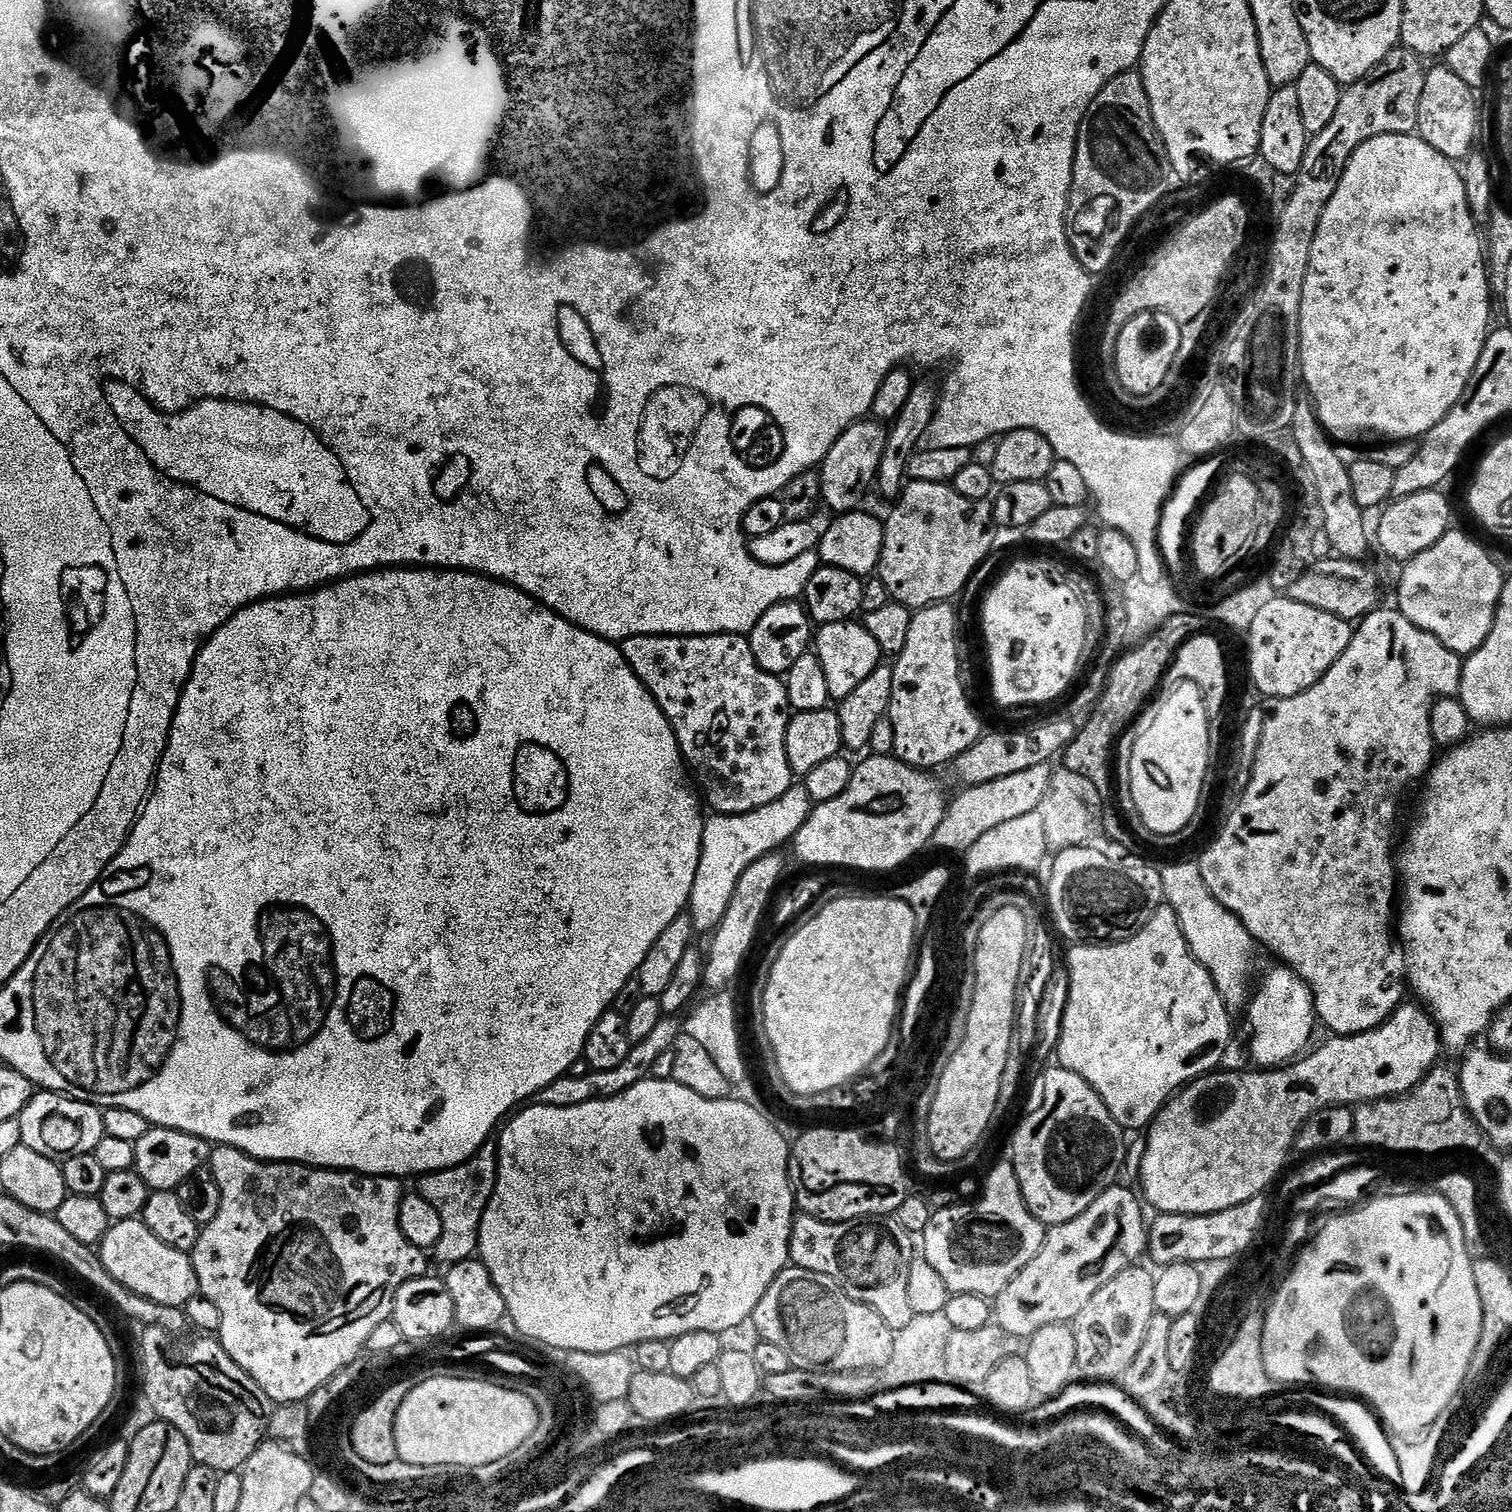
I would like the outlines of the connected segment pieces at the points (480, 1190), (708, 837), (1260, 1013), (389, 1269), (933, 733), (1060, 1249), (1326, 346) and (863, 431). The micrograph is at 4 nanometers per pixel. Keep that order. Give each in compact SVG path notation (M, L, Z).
M495 1143L483 1144L466 1162L441 1172L425 1172L419 1177L418 1195L426 1198L438 1210L438 1218L442 1218L442 1238L438 1238L434 1249L435 1263L437 1260L443 1266L451 1266L477 1255L482 1214L496 1185L496 1149Z
M796 782L790 790L786 790L786 794L782 794L782 798L774 798L770 806L758 806L758 810L733 816L712 814L705 819L700 861L688 899L692 927L697 933L711 934L720 927L741 874L758 862L758 858L779 853L783 844L784 847L791 845L798 830L806 826L806 818L810 818L813 807L803 783Z
M1276 967L1280 968L1269 970L1268 977L1261 982L1260 989L1258 984L1246 1005L1248 1052L1256 1063L1253 1065L1260 1070L1271 1070L1295 1061L1309 1047L1308 1038L1312 1034L1312 1027L1318 1024L1308 983L1301 980L1291 968Z
M223 1146L213 1147L210 1167L218 1182L222 1202L214 1222L201 1227L198 1242L190 1253L194 1274L200 1283L199 1295L210 1298L210 1302L218 1306L218 1314L221 1315L218 1339L226 1354L238 1367L246 1370L246 1374L250 1374L258 1386L262 1386L269 1401L276 1406L303 1404L320 1386L330 1383L340 1371L361 1359L360 1351L365 1351L370 1334L378 1330L382 1322L392 1319L394 1298L400 1287L406 1282L417 1280L419 1276L429 1275L429 1253L414 1246L414 1242L402 1234L400 1202L406 1195L405 1189L400 1189L401 1181L394 1176L366 1176L363 1172L342 1172L335 1168L309 1168L307 1164L255 1160L242 1150Z
M951 603L932 604L919 609L910 622L910 635L906 638L906 650L895 657L892 670L892 705L887 717L893 722L894 755L909 766L936 770L939 764L951 765L956 757L974 746L982 735L980 720L964 693L960 681L960 648L956 645L956 612Z
M1113 1186L1107 1188L1098 1199L1078 1218L1074 1218L1065 1224L1051 1225L1045 1231L1042 1250L1034 1254L1034 1258L1023 1268L1016 1277L1002 1290L994 1300L994 1324L1002 1330L1021 1338L1033 1336L1042 1326L1051 1324L1068 1324L1075 1320L1078 1310L1110 1282L1110 1278L1118 1278L1122 1270L1133 1267L1136 1260L1142 1257L1148 1250L1148 1229L1149 1225L1142 1220L1140 1209L1142 1200L1128 1188Z
M1382 134L1370 138L1370 142L1362 142L1362 146L1358 146L1358 150L1354 150L1346 170L1340 176L1338 190L1334 190L1334 198L1330 198L1330 202L1326 202L1326 210L1322 210L1322 218L1318 222L1318 234L1314 234L1314 246L1310 250L1310 266L1306 270L1306 282L1302 286L1302 306L1300 307L1300 358L1298 368L1302 373L1302 384L1303 387L1304 384L1308 387L1306 389L1307 395L1311 397L1316 416L1323 425L1324 431L1335 437L1337 441L1339 441L1338 439L1364 440L1367 436L1377 436L1380 439L1377 441L1380 442L1399 442L1401 440L1422 438L1427 432L1434 430L1434 426L1438 426L1438 422L1442 422L1442 418L1446 418L1446 414L1456 405L1458 398L1462 398L1462 394L1478 366L1478 358L1482 358L1482 350L1488 341L1490 331L1488 323L1492 320L1492 303L1494 303L1494 297L1489 288L1489 265L1486 263L1486 248L1484 244L1480 245L1479 230L1481 229L1474 217L1471 216L1470 206L1467 204L1466 186L1464 185L1461 169L1453 161L1446 159L1442 154L1438 154L1438 150L1434 150L1434 146L1430 146L1418 134Z
M871 418L852 424L840 437L838 442L826 454L824 463L819 465L820 495L823 503L833 508L833 513L855 512L873 487L878 474L878 462L882 462L882 450L886 450L888 428L883 423Z

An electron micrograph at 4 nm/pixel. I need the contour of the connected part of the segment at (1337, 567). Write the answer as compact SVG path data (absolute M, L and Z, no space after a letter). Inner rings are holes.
M1317 559L1307 565L1298 582L1290 586L1287 599L1302 602L1302 606L1314 606L1314 610L1326 610L1326 614L1334 614L1349 622L1359 621L1381 603L1380 580L1375 570L1366 565L1359 560Z

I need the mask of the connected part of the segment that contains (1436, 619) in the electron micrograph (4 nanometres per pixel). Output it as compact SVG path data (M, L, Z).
M1449 530L1430 546L1430 550L1422 550L1422 554L1403 565L1395 603L1398 611L1410 618L1414 626L1426 630L1426 634L1434 634L1442 646L1467 658L1486 642L1494 626L1496 603L1500 600L1506 576L1494 566L1487 547L1483 548L1466 533L1456 531Z

